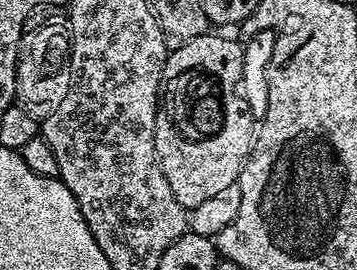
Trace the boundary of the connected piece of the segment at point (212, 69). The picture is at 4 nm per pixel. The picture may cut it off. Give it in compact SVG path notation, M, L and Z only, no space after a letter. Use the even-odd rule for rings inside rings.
M197 36L167 55L162 78L154 131L156 154L162 162L164 178L168 178L172 194L176 194L176 202L189 210L213 198L218 191L237 184L242 167L250 157L256 120L250 117L250 108L238 89L242 84L242 48L226 36Z

